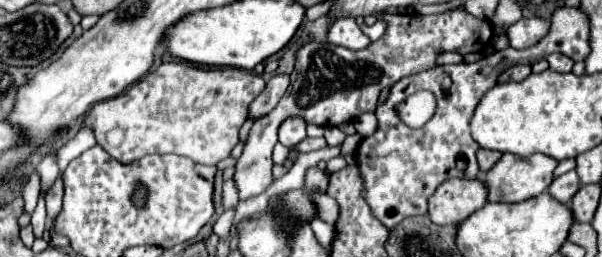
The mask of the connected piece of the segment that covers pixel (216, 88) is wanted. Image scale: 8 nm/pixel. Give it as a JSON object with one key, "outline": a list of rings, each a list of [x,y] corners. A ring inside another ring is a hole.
{"outline":[[[170,61],[158,65],[158,69],[150,71],[136,85],[126,89],[120,97],[112,101],[102,101],[92,107],[92,111],[84,117],[84,125],[92,125],[96,133],[96,141],[102,149],[106,149],[114,159],[128,163],[144,157],[146,153],[172,153],[192,159],[200,165],[216,165],[218,161],[230,157],[232,147],[238,143],[238,131],[242,123],[248,119],[248,105],[254,101],[256,93],[264,89],[266,81],[244,69],[234,67],[198,67],[186,61]]]}

